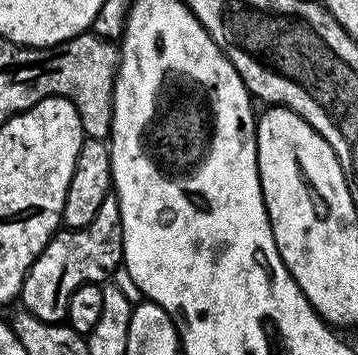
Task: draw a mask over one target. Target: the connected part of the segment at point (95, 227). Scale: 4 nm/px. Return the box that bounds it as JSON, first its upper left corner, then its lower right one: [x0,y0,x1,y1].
[20,194,122,324]

